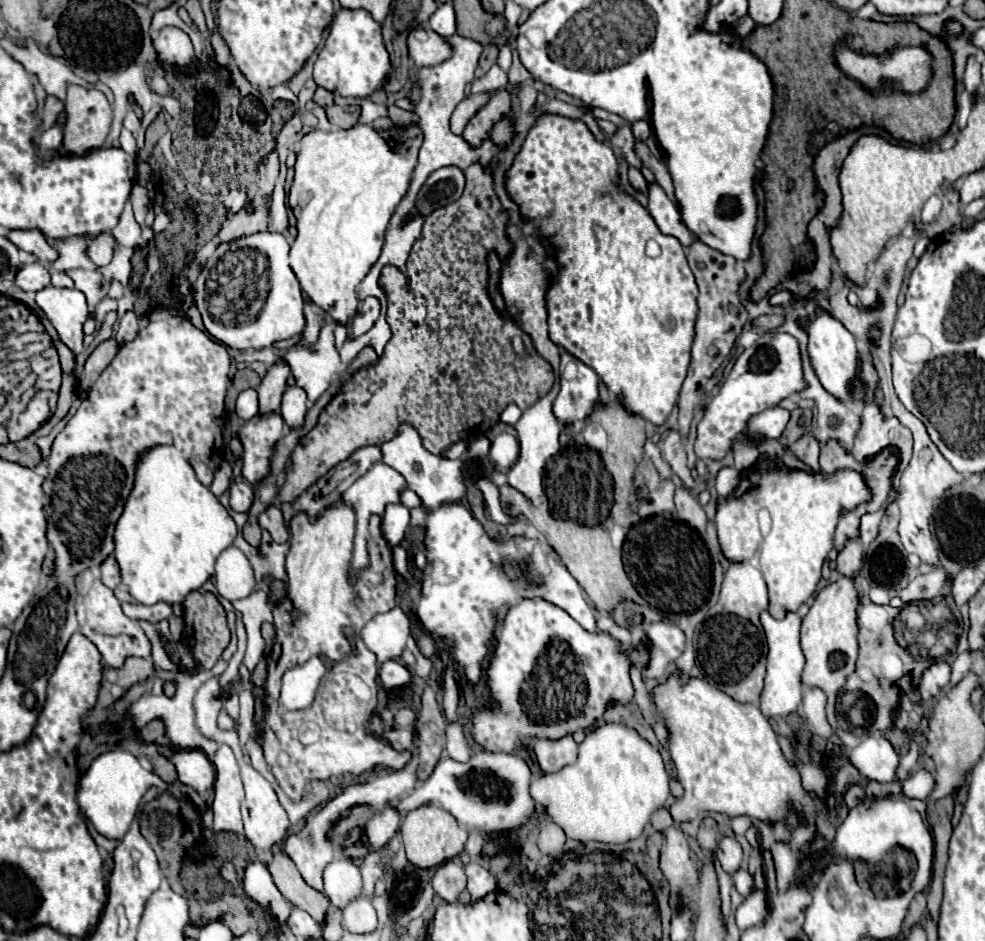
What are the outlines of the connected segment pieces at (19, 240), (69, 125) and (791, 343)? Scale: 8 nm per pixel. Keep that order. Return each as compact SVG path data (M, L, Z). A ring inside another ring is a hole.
M14 230L8 234L8 238L24 252L36 256L40 262L54 262L58 260L56 248L42 236L40 230Z
M68 86L66 98L66 124L64 124L64 146L60 154L86 154L90 148L100 148L112 126L112 104L106 96L94 88Z
M766 332L762 334L754 346L746 348L734 362L732 372L726 382L720 386L718 394L712 398L702 422L698 424L698 438L694 444L696 456L700 460L712 458L722 460L728 452L732 452L732 444L736 440L754 440L746 434L748 420L754 414L764 412L766 408L778 406L784 398L798 394L806 388L806 380L802 374L802 358L798 340L784 332Z

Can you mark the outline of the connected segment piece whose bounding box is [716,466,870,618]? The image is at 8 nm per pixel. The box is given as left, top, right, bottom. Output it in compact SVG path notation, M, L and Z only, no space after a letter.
M784 466L756 472L752 468L746 468L742 472L742 484L730 494L730 498L724 502L720 500L718 514L716 514L716 526L718 526L718 540L722 546L722 552L726 558L742 562L754 558L758 554L760 570L764 574L766 592L770 594L770 614L780 614L776 618L782 618L782 610L786 614L788 610L798 610L800 604L804 604L816 590L816 584L820 580L822 564L828 558L828 552L832 550L834 540L834 528L840 516L840 510L852 510L860 502L868 500L868 488L864 478L854 470L842 470L838 474L804 474L804 472L788 472Z

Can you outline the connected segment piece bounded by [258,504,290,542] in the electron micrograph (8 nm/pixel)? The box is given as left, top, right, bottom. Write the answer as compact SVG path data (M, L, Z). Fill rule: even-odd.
M272 504L266 512L262 512L258 516L258 522L260 522L262 528L266 528L270 532L274 542L288 542L290 532L288 532L288 526L284 524L282 512L280 512L280 508L276 504Z

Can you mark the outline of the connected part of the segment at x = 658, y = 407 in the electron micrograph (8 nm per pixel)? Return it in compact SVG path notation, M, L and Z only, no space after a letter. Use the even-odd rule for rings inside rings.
M544 114L526 136L520 154L508 170L506 190L520 204L522 214L538 222L538 240L542 244L552 242L558 250L558 282L546 294L550 340L596 370L626 412L662 426L676 406L690 366L694 320L698 318L698 286L686 264L682 244L674 236L664 236L652 216L610 182L616 168L618 162L612 148L598 142L584 122ZM650 238L662 248L658 258L644 254L644 244Z

